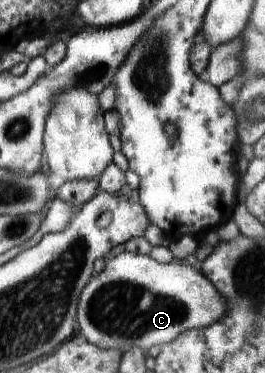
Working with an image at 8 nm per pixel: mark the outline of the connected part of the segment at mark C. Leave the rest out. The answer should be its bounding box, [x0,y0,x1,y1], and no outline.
[78,250,228,353]

